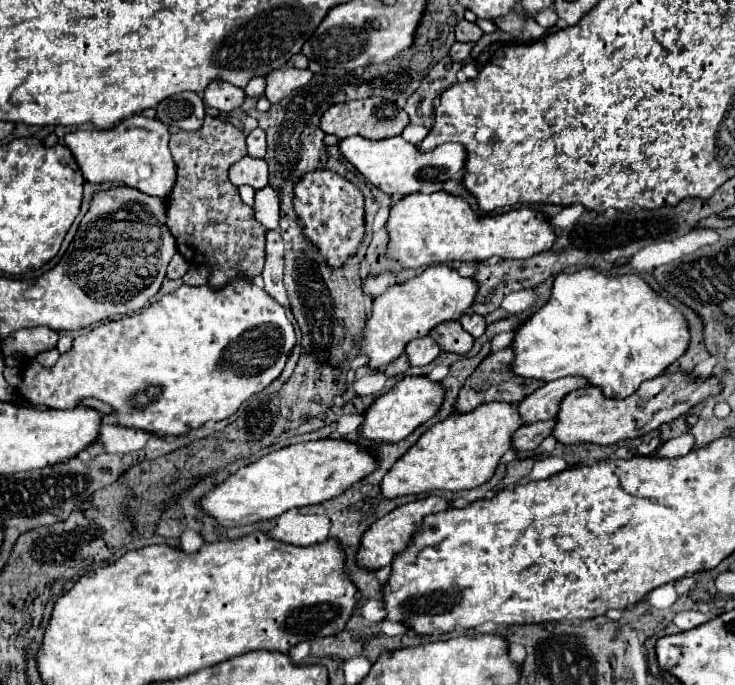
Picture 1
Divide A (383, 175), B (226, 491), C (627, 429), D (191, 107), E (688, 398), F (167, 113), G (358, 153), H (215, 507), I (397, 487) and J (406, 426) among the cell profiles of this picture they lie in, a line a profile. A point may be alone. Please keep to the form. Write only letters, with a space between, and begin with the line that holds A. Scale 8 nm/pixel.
A G
B H
C E
D F
I
J

